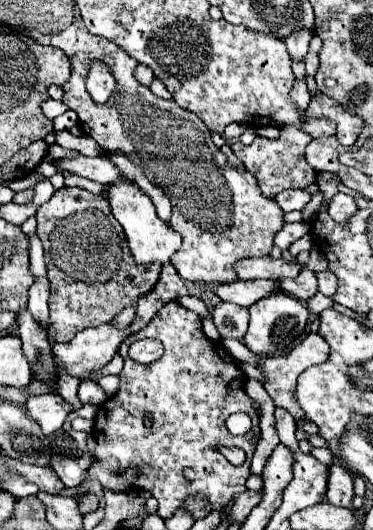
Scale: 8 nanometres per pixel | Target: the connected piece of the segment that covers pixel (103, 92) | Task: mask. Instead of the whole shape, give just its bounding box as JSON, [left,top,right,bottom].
[85,60,117,104]

